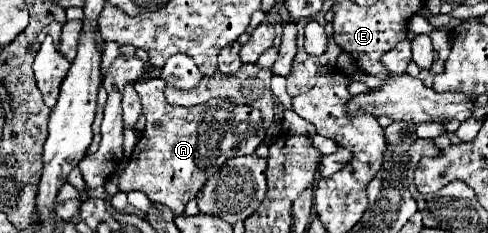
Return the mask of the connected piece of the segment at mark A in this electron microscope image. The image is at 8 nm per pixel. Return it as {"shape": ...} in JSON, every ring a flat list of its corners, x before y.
{"shape":[[139,79,135,83,147,125,121,175,119,191,143,191,153,203,167,205,173,215,181,215,185,205,227,159,249,155,257,149,265,129,261,113,253,107,223,99,209,99,195,107,173,107,165,101,163,89,161,79]]}

